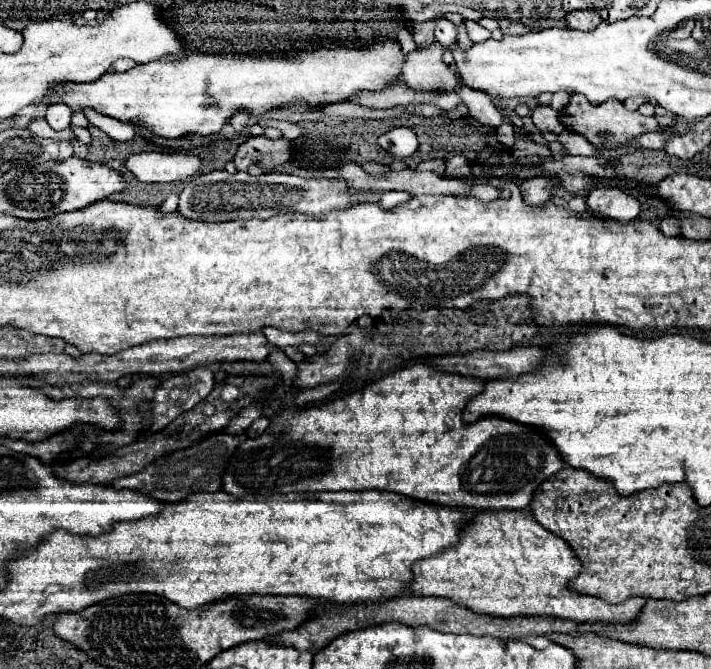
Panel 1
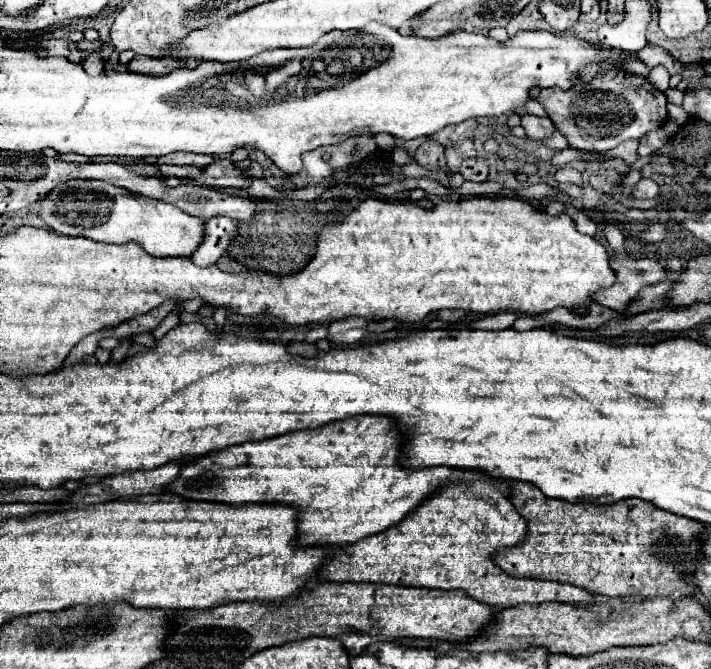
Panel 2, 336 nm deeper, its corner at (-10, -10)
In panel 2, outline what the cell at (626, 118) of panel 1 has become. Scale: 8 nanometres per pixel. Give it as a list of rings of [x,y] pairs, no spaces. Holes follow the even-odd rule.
[[[598,69],[588,83],[576,81],[568,91],[558,87],[542,89],[538,103],[544,105],[570,147],[584,151],[610,151],[622,141],[640,139],[648,131],[662,127],[668,117],[666,95],[654,89],[648,79],[622,69]]]

